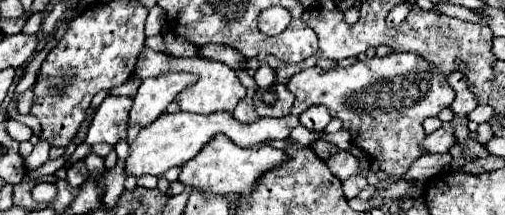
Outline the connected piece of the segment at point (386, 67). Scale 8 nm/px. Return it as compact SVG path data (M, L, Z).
M416 53L366 57L348 67L332 67L326 71L312 67L296 73L286 85L296 97L292 105L294 115L304 113L312 105L328 107L328 113L342 121L342 129L350 131L352 145L362 149L382 173L394 177L402 177L422 155L420 139L427 136L422 128L424 119L436 117L438 111L450 107L456 97L446 77Z

